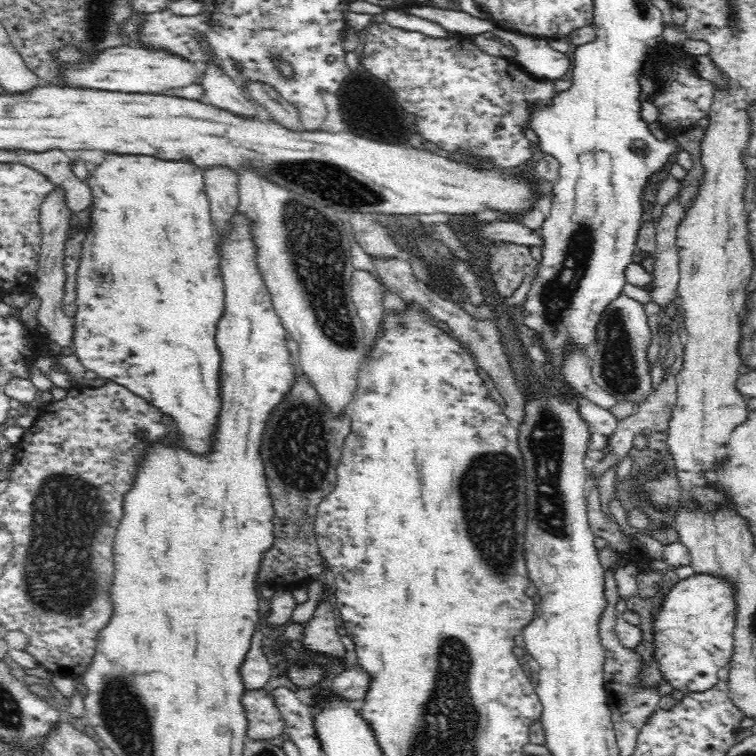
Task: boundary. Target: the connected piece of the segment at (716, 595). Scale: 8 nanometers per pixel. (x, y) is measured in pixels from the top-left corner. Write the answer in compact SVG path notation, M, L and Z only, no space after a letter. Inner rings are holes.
M692 575L679 579L662 596L658 612L652 616L652 658L654 666L674 690L683 693L708 691L719 680L716 672L725 667L732 650L734 605L726 581L712 575Z

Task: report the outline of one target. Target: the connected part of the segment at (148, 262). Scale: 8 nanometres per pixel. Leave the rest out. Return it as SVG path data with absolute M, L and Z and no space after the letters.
M106 150L102 154L102 160L98 164L92 166L92 172L88 170L88 178L84 180L86 183L86 188L90 191L90 202L88 202L88 210L90 210L90 223L88 228L84 230L82 234L82 244L80 250L74 252L74 257L76 257L76 270L74 270L74 280L68 280L68 287L74 289L74 310L72 310L72 328L70 328L70 344L68 344L68 353L74 354L78 358L78 362L84 366L86 369L93 370L96 372L97 376L102 378L109 378L122 386L129 387L130 390L134 391L134 394L139 394L144 397L148 402L151 402L154 406L157 406L162 413L170 415L180 435L182 435L182 441L186 443L186 447L192 449L192 451L198 451L202 453L211 442L211 427L215 422L215 417L218 413L218 395L216 395L216 372L218 372L218 351L216 351L216 345L214 345L214 322L216 318L220 316L222 312L222 279L218 276L218 253L214 252L214 232L215 225L211 219L211 215L208 208L208 199L206 199L206 193L204 193L204 181L202 178L202 173L200 173L200 167L194 164L189 158L158 158L152 154L118 154L117 152L110 152Z

